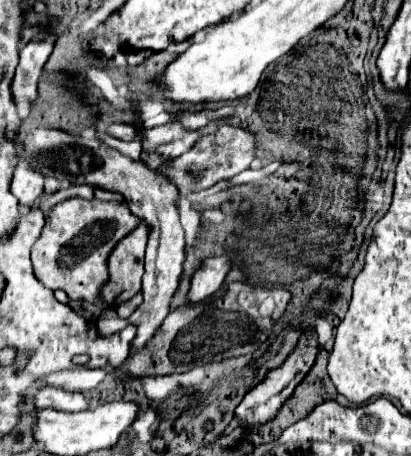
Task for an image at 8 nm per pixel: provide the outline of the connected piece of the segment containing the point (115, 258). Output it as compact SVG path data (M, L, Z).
M138 225L124 237L108 259L110 281L102 289L102 299L114 307L134 297L142 287L144 251L148 243L148 225Z

